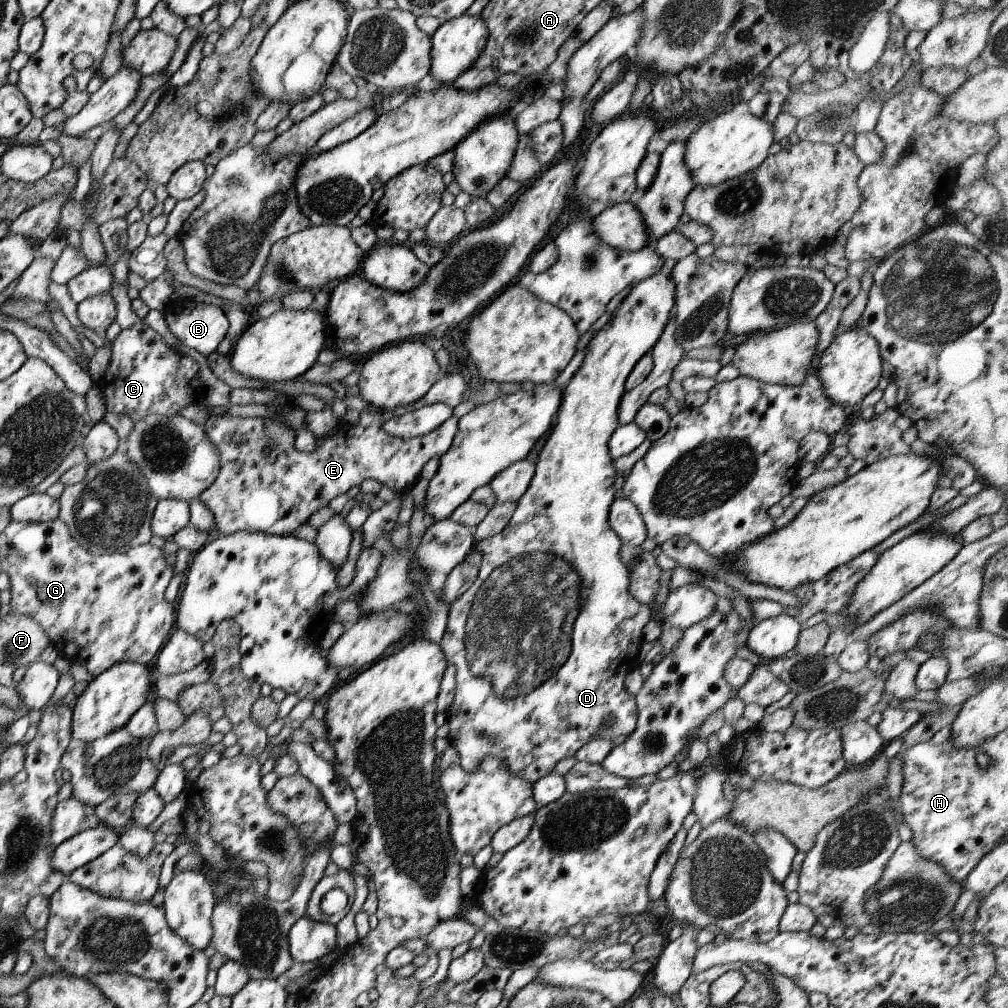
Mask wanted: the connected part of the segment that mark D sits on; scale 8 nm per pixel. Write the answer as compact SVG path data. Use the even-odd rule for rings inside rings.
M661 271L651 274L649 278L637 282L631 287L629 294L621 300L621 304L615 308L611 318L595 332L584 351L581 366L572 374L571 380L561 389L561 400L559 408L555 414L555 424L551 426L551 432L545 440L539 454L537 463L534 464L534 473L527 485L527 490L523 496L516 500L513 514L501 532L497 532L489 538L483 538L477 542L475 550L481 554L481 564L473 584L448 606L447 622L441 640L438 642L439 648L445 657L446 662L453 664L455 668L455 688L452 698L452 705L446 710L446 722L449 727L447 734L448 742L458 754L461 768L467 772L477 770L479 762L485 756L501 756L507 770L525 780L533 783L542 776L549 774L561 758L574 756L575 751L587 744L589 740L596 738L613 739L617 736L627 736L635 728L635 701L634 696L625 691L625 674L631 670L639 668L640 662L637 661L637 652L641 638L641 628L651 618L651 610L644 604L639 604L629 594L629 570L623 566L619 560L619 548L622 547L620 538L609 528L608 512L611 502L615 499L614 468L611 465L611 458L608 452L607 441L613 430L618 427L617 406L620 405L621 395L624 393L624 382L633 365L643 356L650 352L655 346L661 332L665 330L665 324L669 322L674 308L674 282L669 274Z

